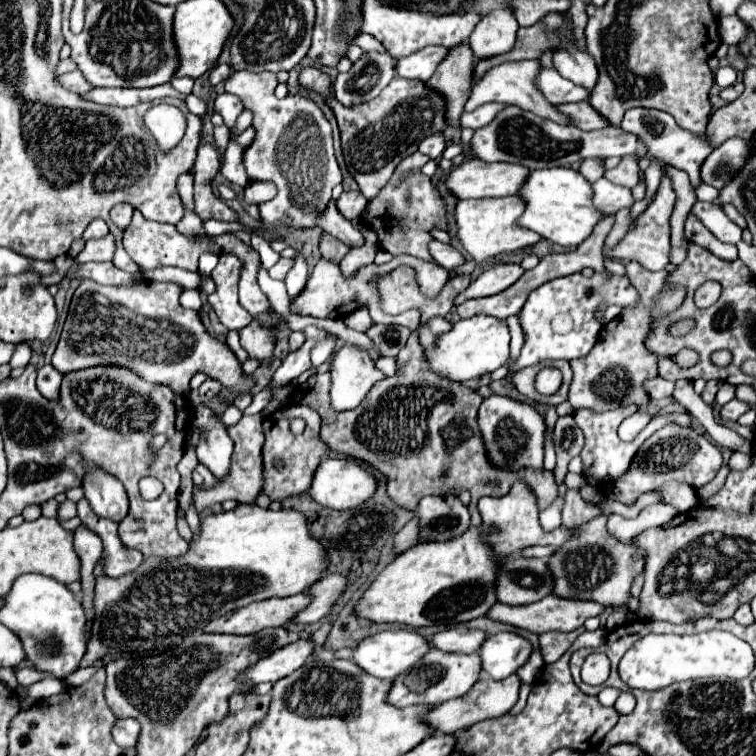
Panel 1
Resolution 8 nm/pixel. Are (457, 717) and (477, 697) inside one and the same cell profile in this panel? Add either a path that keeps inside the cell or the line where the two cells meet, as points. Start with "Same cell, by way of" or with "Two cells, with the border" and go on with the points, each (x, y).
Same cell, by way of (465, 707)

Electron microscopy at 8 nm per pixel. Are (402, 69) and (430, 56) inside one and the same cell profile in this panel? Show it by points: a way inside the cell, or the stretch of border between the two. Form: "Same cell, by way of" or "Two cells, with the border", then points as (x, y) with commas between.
Same cell, by way of (416, 63)

